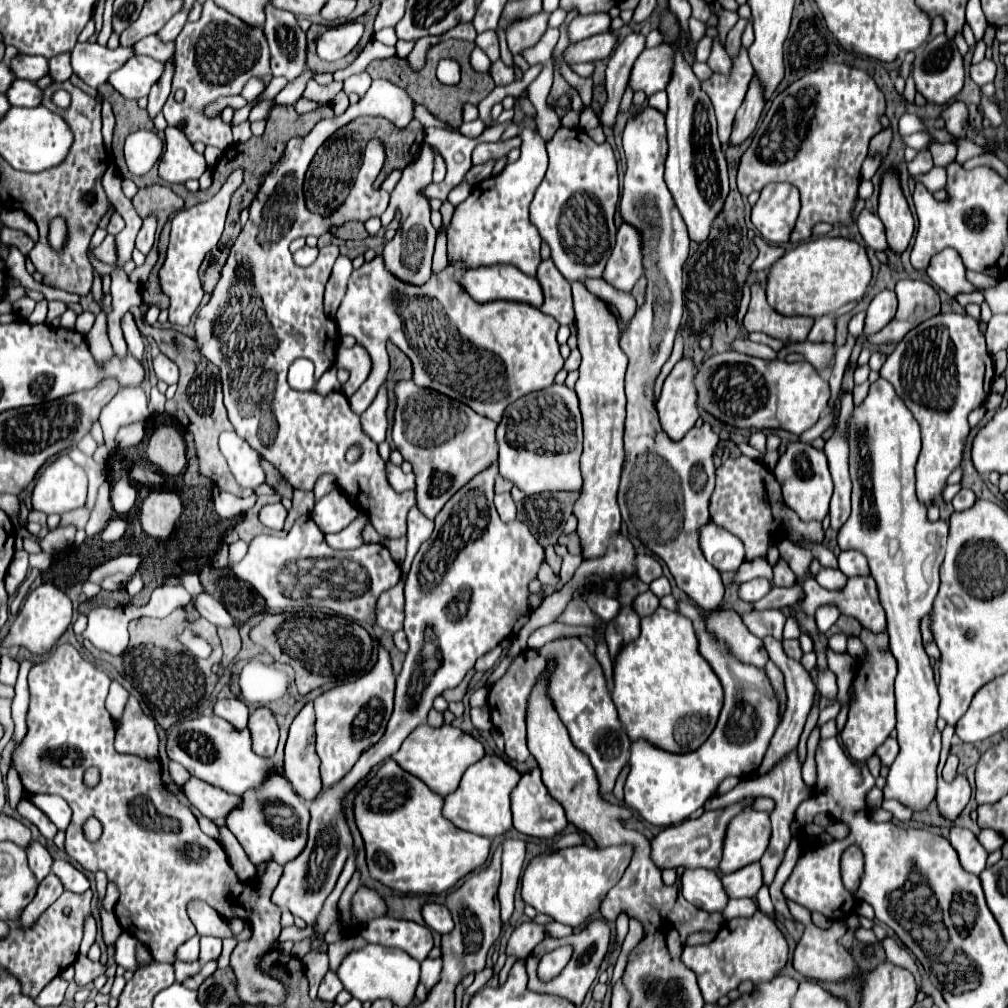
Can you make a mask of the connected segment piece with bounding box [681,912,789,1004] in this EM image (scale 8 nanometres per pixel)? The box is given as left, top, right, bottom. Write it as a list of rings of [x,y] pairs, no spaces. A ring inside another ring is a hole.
[[[755,912],[753,918],[733,918],[733,920],[725,922],[723,928],[717,932],[715,940],[707,942],[707,944],[699,944],[699,946],[687,946],[683,950],[681,958],[697,974],[697,982],[699,982],[699,988],[701,988],[705,1002],[717,1004],[717,1000],[721,996],[727,996],[731,990],[739,988],[739,984],[743,980],[751,980],[753,984],[769,984],[789,962],[789,944],[771,918],[767,918],[761,912]]]

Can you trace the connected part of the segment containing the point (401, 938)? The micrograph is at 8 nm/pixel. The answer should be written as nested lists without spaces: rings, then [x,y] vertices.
[[[389,916],[371,920],[367,926],[361,928],[359,934],[373,944],[401,948],[419,962],[423,962],[433,948],[433,936],[427,926]]]

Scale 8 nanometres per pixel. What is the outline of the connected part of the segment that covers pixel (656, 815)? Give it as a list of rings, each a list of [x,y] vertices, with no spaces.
[[[705,630],[697,632],[699,652],[711,664],[725,690],[725,706],[709,740],[687,754],[671,754],[645,740],[631,746],[631,772],[625,782],[625,804],[635,808],[647,822],[655,826],[671,826],[687,820],[697,808],[717,794],[719,784],[727,776],[753,774],[769,740],[779,724],[779,702],[763,670],[741,664],[727,654],[727,648],[713,640]]]

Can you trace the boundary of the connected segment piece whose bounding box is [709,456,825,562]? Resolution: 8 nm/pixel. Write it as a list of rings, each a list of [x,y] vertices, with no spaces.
[[[747,456],[727,458],[715,470],[715,490],[709,502],[711,520],[735,534],[745,546],[745,560],[751,562],[755,558],[765,558],[771,540],[787,538],[791,544],[813,542],[821,544],[825,538],[825,530],[821,522],[801,522],[799,516],[783,504],[781,486],[775,480],[775,474],[761,462],[751,460]]]

